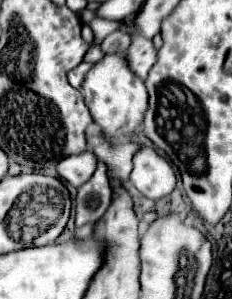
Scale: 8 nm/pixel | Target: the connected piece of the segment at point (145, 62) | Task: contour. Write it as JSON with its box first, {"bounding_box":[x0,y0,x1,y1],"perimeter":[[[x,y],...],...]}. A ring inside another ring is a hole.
{"bounding_box":[124,20,156,80],"perimeter":[[[126,20],[124,28],[132,36],[132,44],[126,50],[124,58],[126,58],[128,66],[130,66],[130,70],[144,80],[148,76],[148,70],[156,62],[156,50],[152,46],[152,40],[144,38],[142,34],[138,34],[138,28],[134,26],[134,20]]]}

